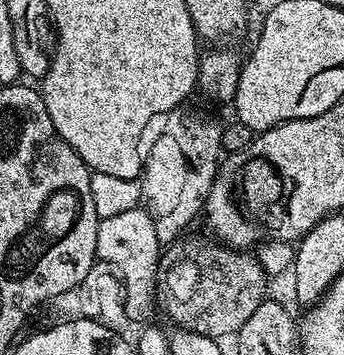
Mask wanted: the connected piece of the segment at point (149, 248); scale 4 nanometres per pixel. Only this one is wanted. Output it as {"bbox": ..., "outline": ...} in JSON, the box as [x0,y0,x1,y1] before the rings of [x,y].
{"bbox":[96,207,161,322],"outline":[[[136,207],[100,220],[96,229],[96,251],[98,260],[112,266],[119,276],[128,317],[146,322],[155,311],[157,269],[161,256],[161,244],[146,210]]]}

